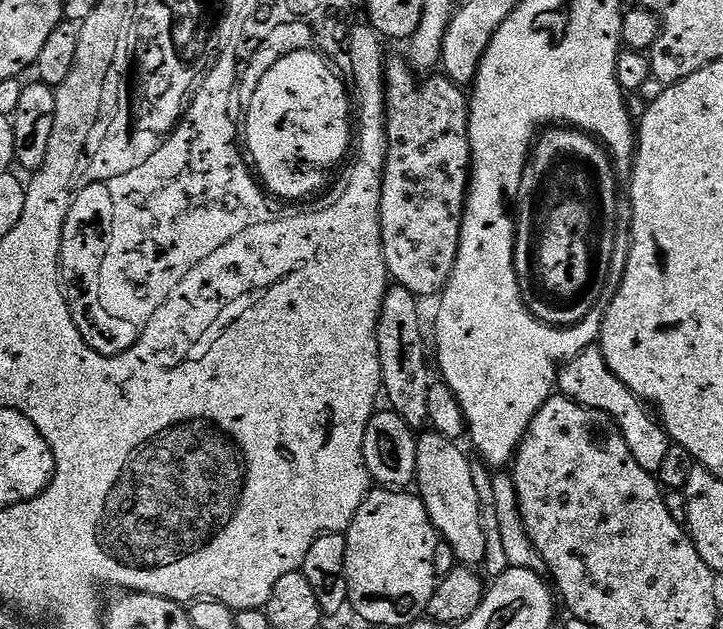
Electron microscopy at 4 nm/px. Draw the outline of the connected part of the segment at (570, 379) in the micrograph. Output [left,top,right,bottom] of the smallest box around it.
[558,347,670,474]

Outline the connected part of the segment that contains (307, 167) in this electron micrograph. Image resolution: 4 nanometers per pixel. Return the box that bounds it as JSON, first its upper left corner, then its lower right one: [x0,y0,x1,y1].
[242,50,354,200]

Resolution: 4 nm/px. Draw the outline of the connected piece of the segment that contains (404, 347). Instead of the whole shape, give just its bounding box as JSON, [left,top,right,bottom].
[376,283,433,430]

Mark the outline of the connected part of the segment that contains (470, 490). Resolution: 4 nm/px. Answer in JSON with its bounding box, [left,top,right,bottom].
[414,431,487,566]

